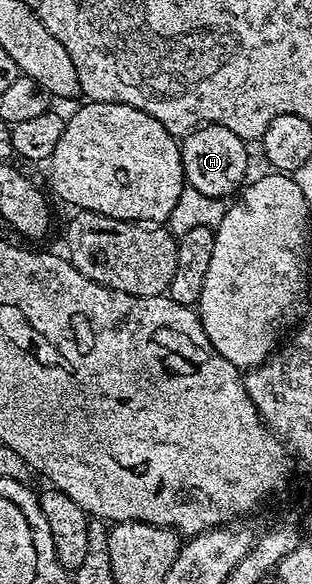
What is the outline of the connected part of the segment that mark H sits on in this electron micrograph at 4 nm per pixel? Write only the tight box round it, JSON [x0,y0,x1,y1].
[180,124,249,198]

